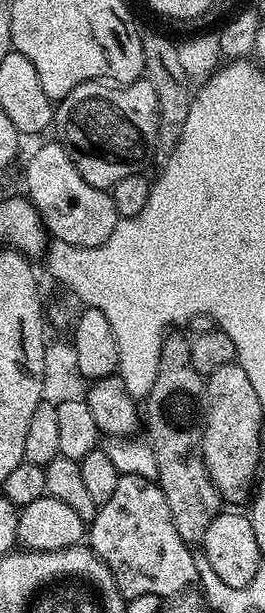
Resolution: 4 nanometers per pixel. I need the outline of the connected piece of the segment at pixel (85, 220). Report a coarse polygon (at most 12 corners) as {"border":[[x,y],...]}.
{"border":[[62,144],[32,152],[23,182],[48,235],[109,240],[110,193],[77,172]]}

